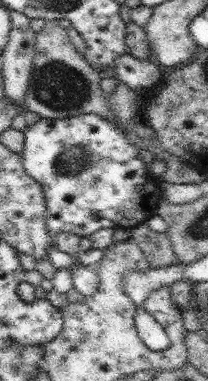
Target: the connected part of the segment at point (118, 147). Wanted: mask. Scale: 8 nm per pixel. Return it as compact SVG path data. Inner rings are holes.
M95 112L80 114L77 116L70 116L60 119L48 119L41 117L37 122L26 127L23 131L24 134L24 147L21 152L21 162L23 168L27 171L29 176L32 176L43 187L43 194L45 195L45 205L47 205L47 226L51 237L54 238L59 232L73 232L78 234L79 237L89 237L93 233L102 229L129 229L134 225L147 223L148 220L156 214L156 208L159 204L161 197L161 179L153 177L150 174L141 155L139 149L135 144L129 144L127 136L115 121L107 119Z

